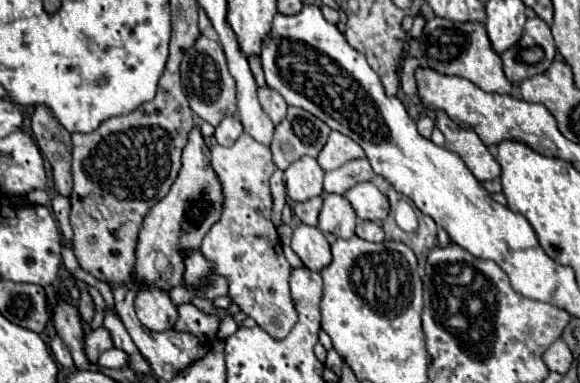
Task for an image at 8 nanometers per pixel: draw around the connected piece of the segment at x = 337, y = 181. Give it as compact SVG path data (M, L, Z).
M366 158L352 160L352 162L346 162L344 166L340 166L336 170L326 172L326 176L324 176L324 192L344 194L352 186L356 186L360 182L370 182L374 178L376 178L376 172L372 170L372 166L370 166L370 162Z

